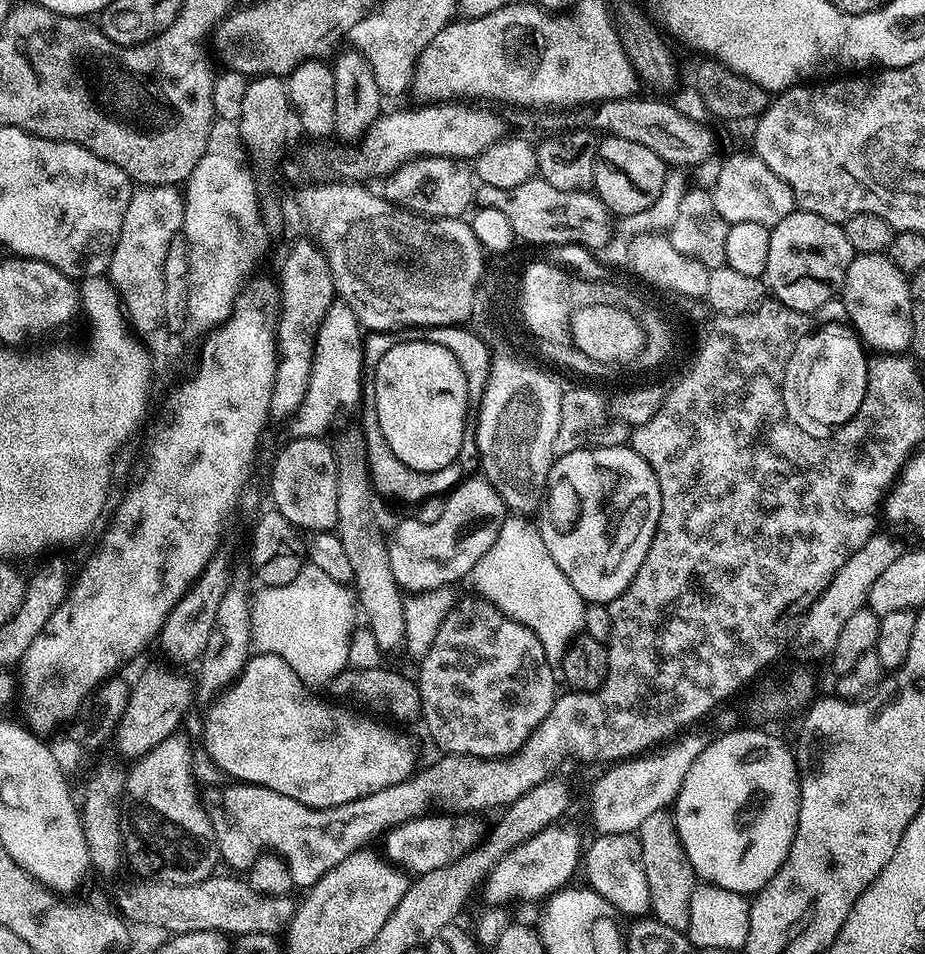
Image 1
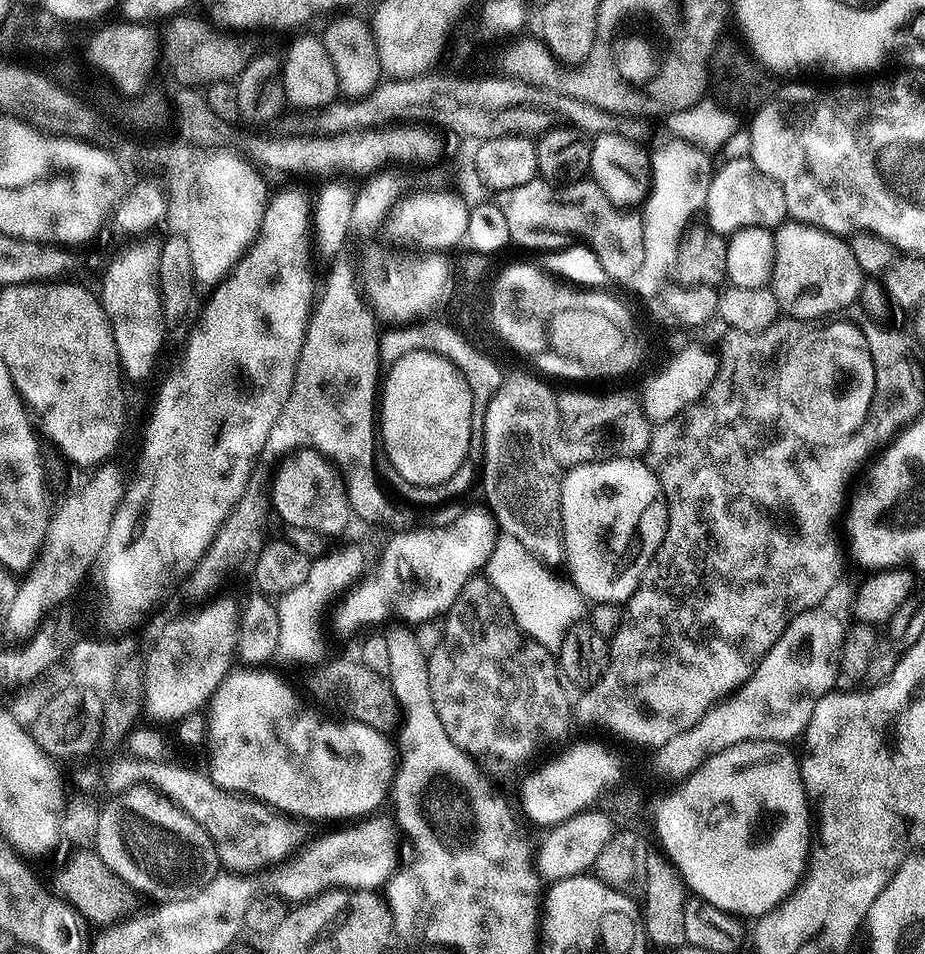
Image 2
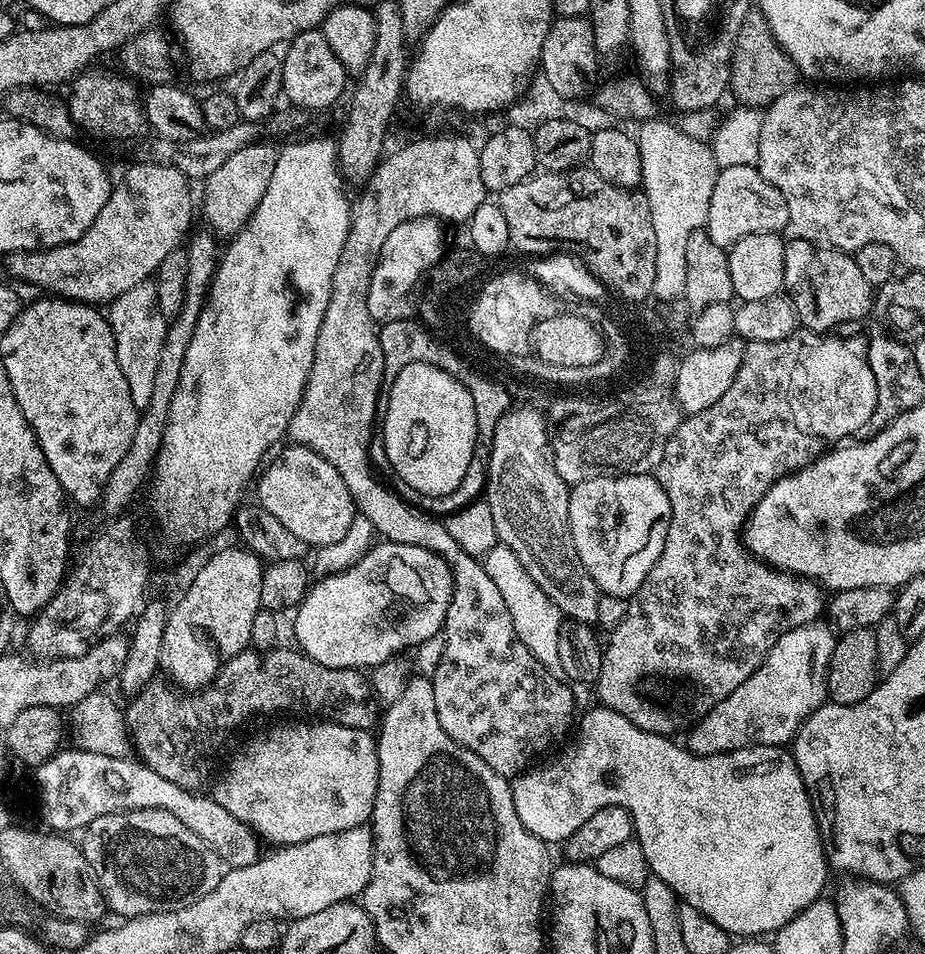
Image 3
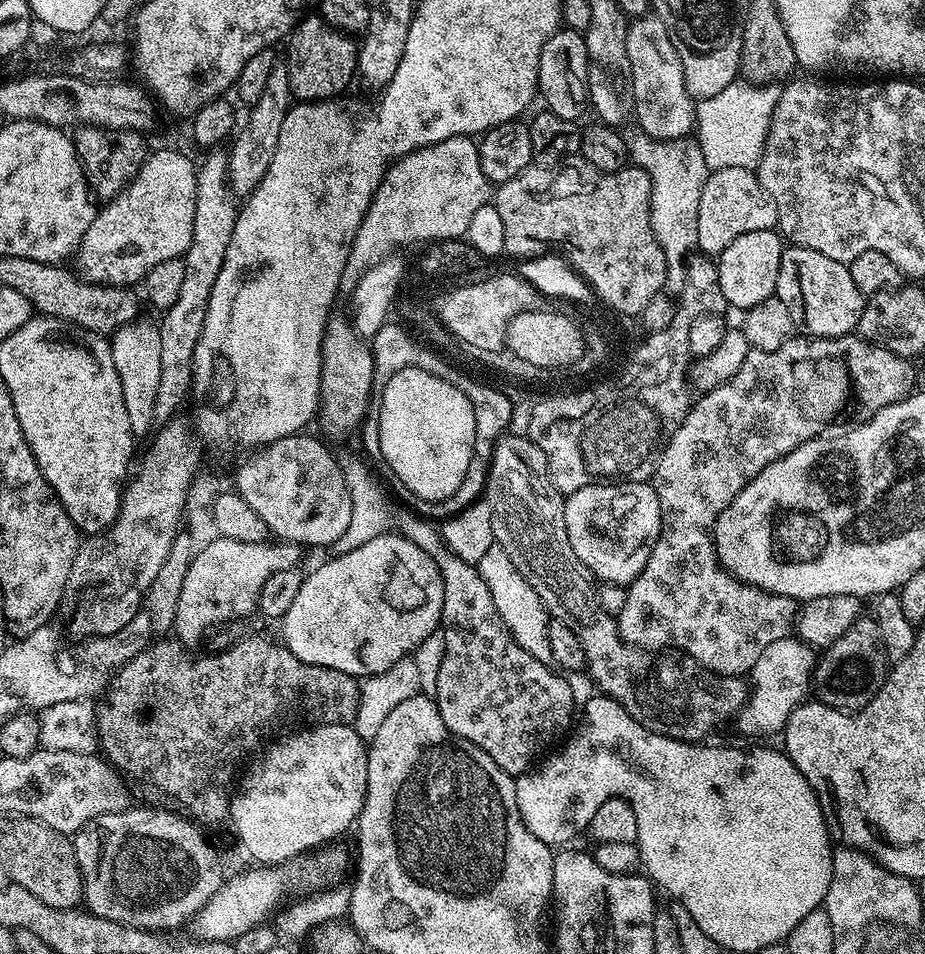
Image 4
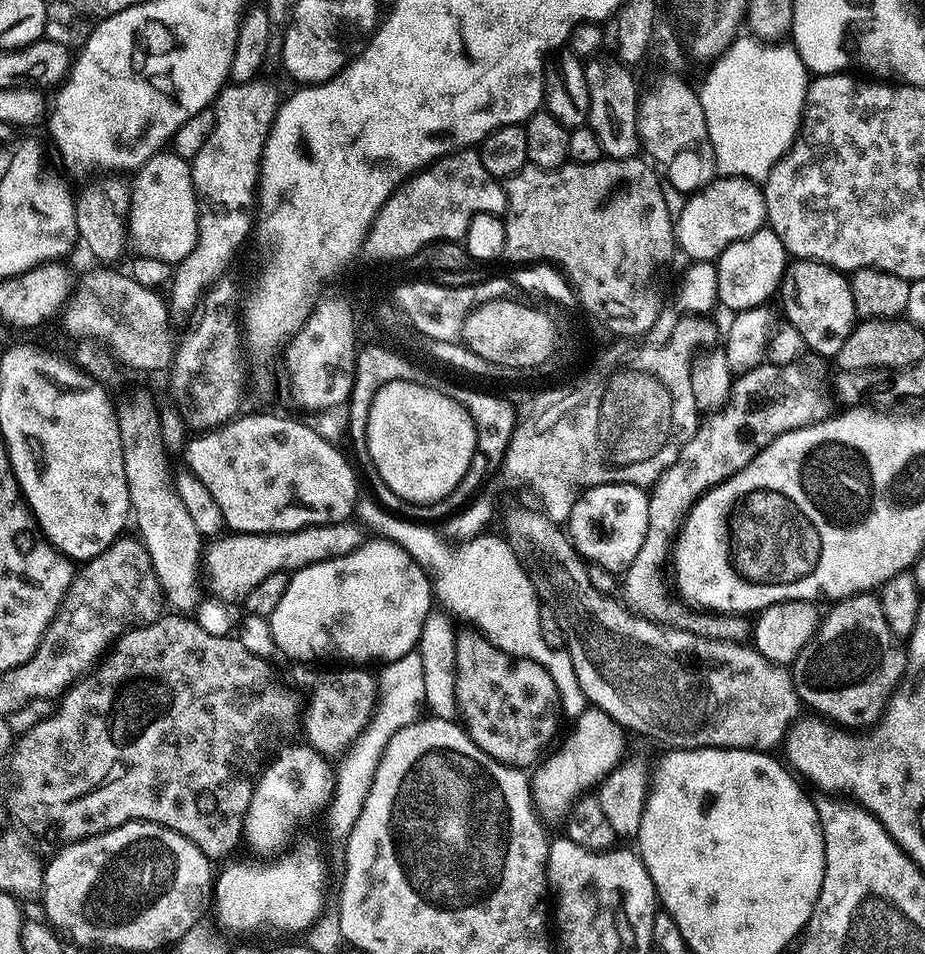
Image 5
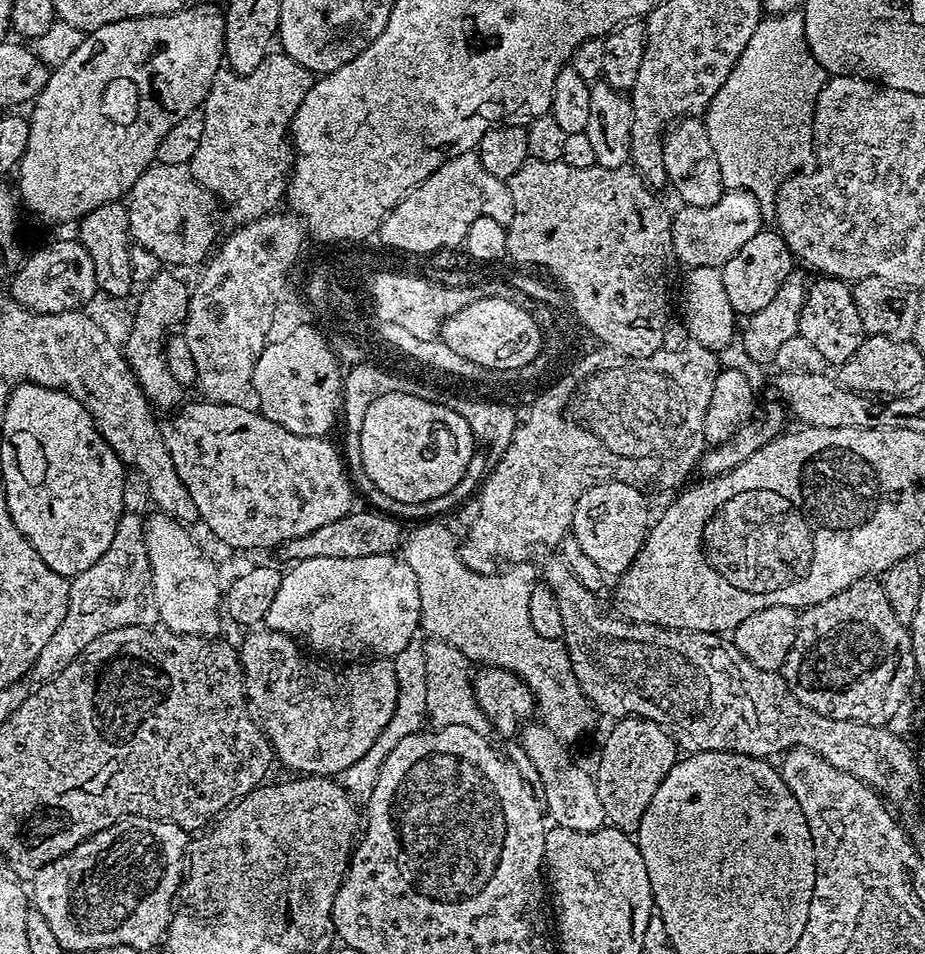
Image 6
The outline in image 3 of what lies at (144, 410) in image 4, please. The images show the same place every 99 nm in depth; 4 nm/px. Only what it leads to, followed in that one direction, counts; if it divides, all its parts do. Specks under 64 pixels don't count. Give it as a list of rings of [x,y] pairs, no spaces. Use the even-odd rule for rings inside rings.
[[[146,279],[138,286],[130,286],[130,290],[126,290],[126,294],[122,294],[107,305],[106,315],[116,343],[116,361],[118,366],[122,366],[126,386],[130,386],[130,398],[134,400],[134,406],[137,410],[143,410],[146,406],[150,406],[154,373],[158,370],[158,357],[162,355],[162,342],[166,338],[169,326],[169,321],[158,310],[155,283],[151,279]]]

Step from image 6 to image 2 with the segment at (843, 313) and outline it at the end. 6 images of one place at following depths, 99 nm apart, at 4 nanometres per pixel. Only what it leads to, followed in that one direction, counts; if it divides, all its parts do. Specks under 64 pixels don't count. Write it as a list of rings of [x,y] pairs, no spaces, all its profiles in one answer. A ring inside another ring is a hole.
[[[785,222],[775,229],[774,264],[770,287],[774,298],[778,298],[781,313],[787,314],[793,321],[796,319],[818,320],[814,322],[820,322],[824,320],[823,316],[850,307],[857,301],[865,282],[865,273],[861,272],[858,262],[854,262],[854,254],[850,254],[847,239],[835,236],[832,232],[824,232],[812,224]]]

